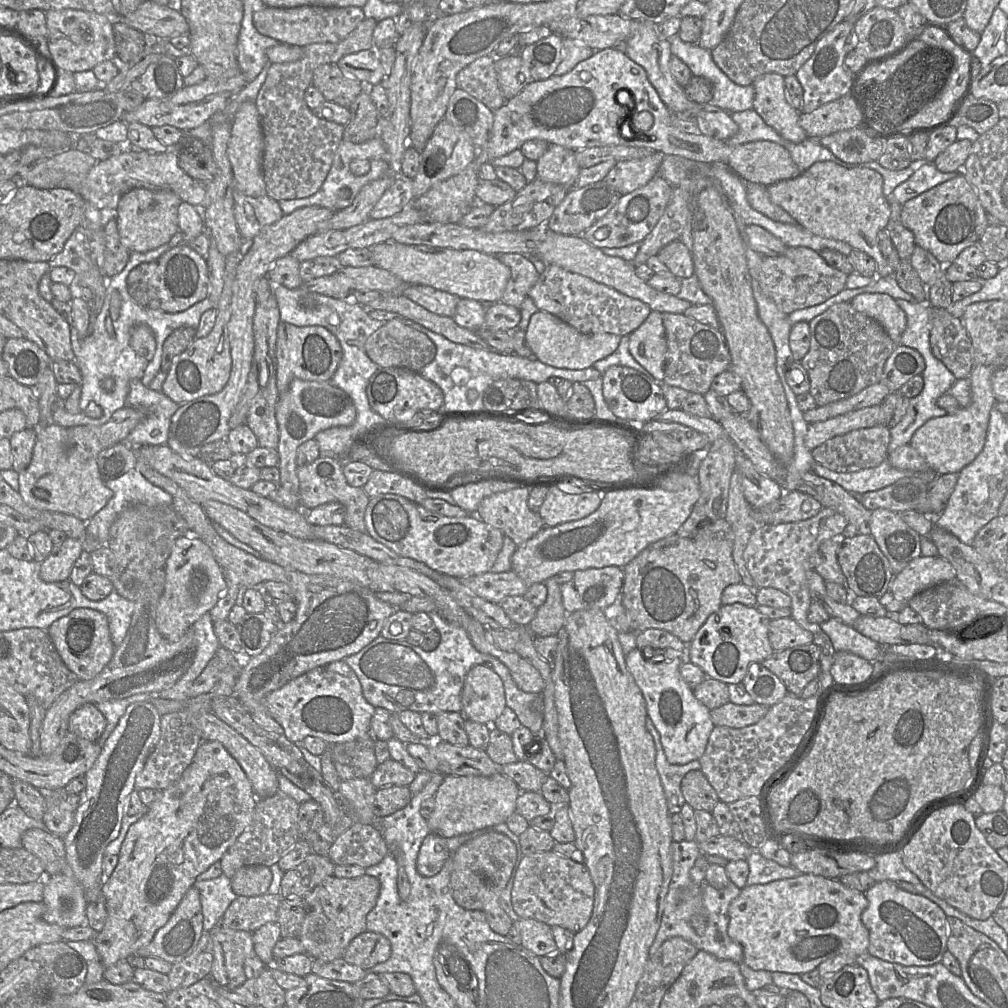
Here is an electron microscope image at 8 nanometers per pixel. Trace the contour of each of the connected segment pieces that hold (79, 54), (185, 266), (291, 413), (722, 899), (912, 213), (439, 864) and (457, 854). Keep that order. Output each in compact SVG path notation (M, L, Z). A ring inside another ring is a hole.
M75 9L50 10L45 12L47 26L47 45L49 53L61 70L66 72L83 72L116 56L113 23L114 20L106 15Z
M188 244L170 248L157 259L143 262L133 268L126 279L126 288L141 307L178 313L207 298L210 283L206 260Z
M294 379L287 391L279 395L275 417L279 431L277 451L279 454L278 468L280 481L278 487L283 487L291 494L299 496L299 479L297 475L297 449L304 442L314 439L320 431L338 427L350 426L354 423L357 411L350 396L329 381L305 381Z
M682 840L671 845L673 873L669 885L669 891L665 900L665 907L662 914L660 927L649 948L649 957L659 947L672 937L681 937L693 944L699 951L705 951L723 960L730 960L739 965L741 974L744 977L746 988L753 991L760 991L764 986L773 983L772 972L764 970L753 970L744 962L742 946L734 942L728 935L729 906L741 892L734 883L730 883L723 889L716 889L707 883L694 884L690 877L690 870L695 861L701 856L698 844L693 841ZM707 912L707 928L703 936L699 936L690 925L690 918L695 913Z
M963 173L904 203L900 222L913 232L916 245L932 253L944 266L954 262L964 249L978 244L989 225L976 190Z
M430 832L423 840L417 861L417 872L424 877L436 875L451 856L447 838Z
M489 832L471 839L452 853L450 887L453 899L466 910L482 911L490 928L504 936L514 925L514 921L501 908L499 898L507 885L516 857L512 840L499 832Z

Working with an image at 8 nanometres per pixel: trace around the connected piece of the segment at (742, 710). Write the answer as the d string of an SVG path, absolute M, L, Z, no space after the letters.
M728 702L710 710L710 717L715 726L743 728L757 723L765 716L769 708L766 705L755 702L751 705L737 705Z

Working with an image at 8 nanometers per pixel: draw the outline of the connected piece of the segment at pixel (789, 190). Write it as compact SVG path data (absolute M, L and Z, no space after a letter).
M832 161L812 164L794 179L782 180L766 187L770 200L790 214L799 225L813 234L848 243L877 263L877 277L894 276L895 271L878 245L878 233L890 220L891 207L883 194L883 177L870 168L844 168Z

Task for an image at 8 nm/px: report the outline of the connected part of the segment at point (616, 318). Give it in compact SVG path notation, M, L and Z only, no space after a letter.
M557 265L546 266L538 281L529 290L528 297L540 311L557 316L583 334L611 333L620 337L629 335L652 311L638 299Z

